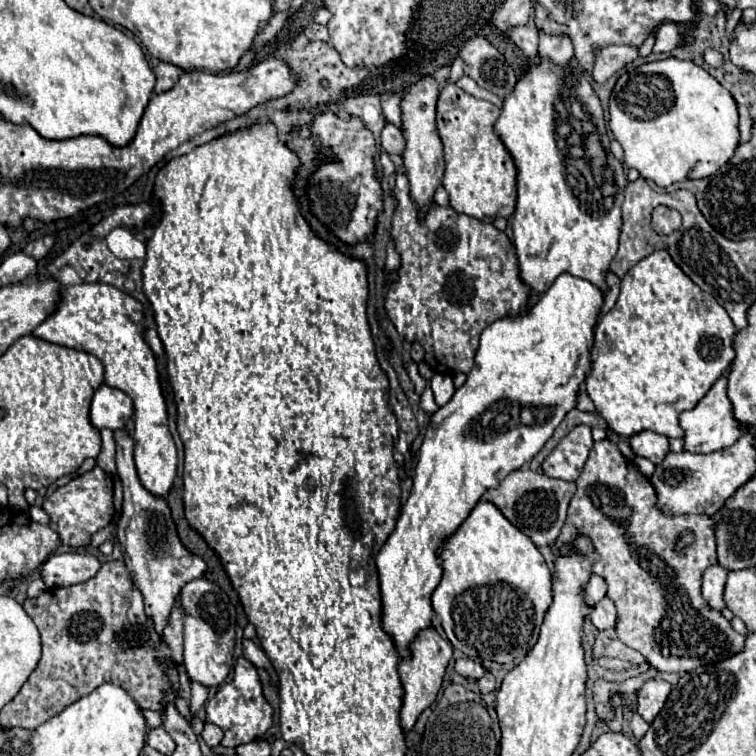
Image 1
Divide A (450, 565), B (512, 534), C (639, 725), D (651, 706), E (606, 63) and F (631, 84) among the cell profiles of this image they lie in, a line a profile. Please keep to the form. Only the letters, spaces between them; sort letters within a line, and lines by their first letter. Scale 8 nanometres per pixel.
A B
C
D
E
F

